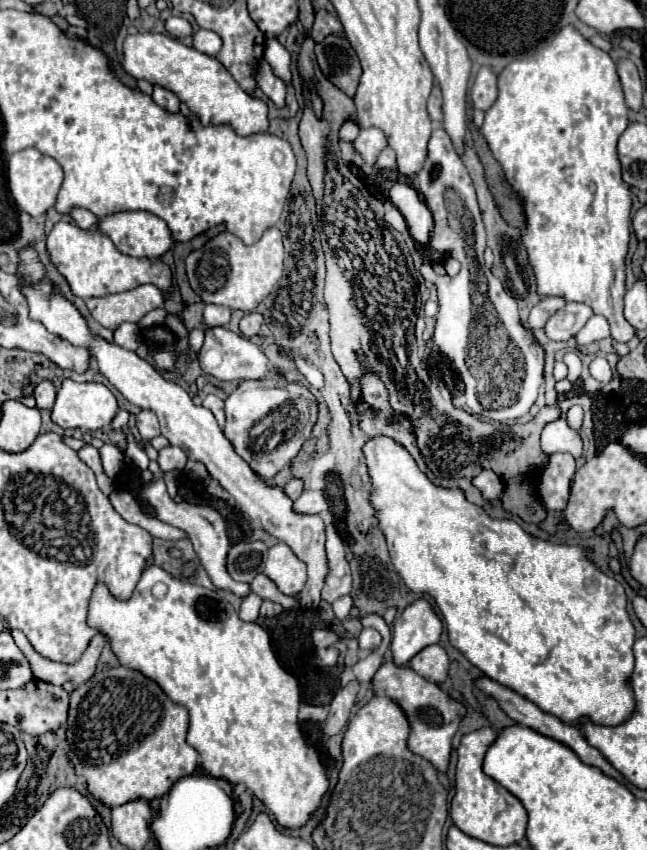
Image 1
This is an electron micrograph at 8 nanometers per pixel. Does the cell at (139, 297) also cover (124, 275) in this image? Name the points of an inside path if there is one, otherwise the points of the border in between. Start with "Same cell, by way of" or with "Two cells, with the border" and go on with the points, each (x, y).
Two cells, with the border (85, 300), (120, 293), (124, 290), (134, 289), (137, 285), (142, 284), (156, 285), (165, 293)

